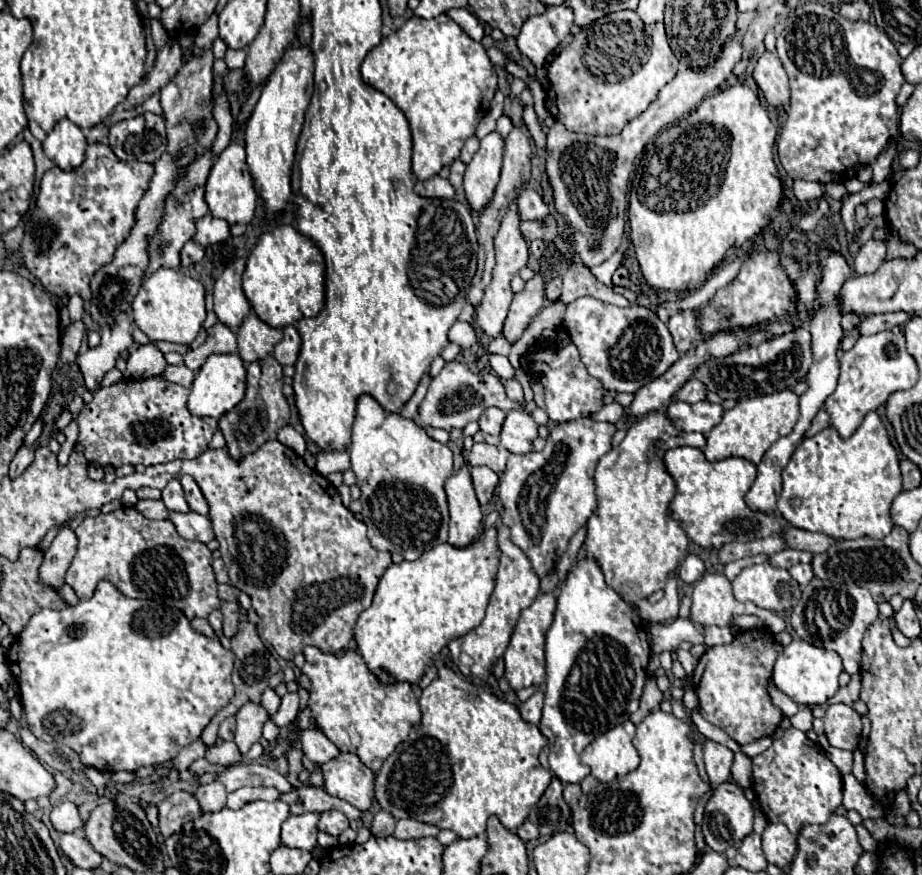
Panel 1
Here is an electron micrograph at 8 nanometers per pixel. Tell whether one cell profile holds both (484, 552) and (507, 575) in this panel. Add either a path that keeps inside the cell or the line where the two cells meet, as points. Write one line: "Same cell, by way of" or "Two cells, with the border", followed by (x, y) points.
Two cells, with the border (458, 638), (465, 636), (480, 625), (480, 622), (484, 619), (490, 596), (494, 591), (500, 559), (497, 528)

